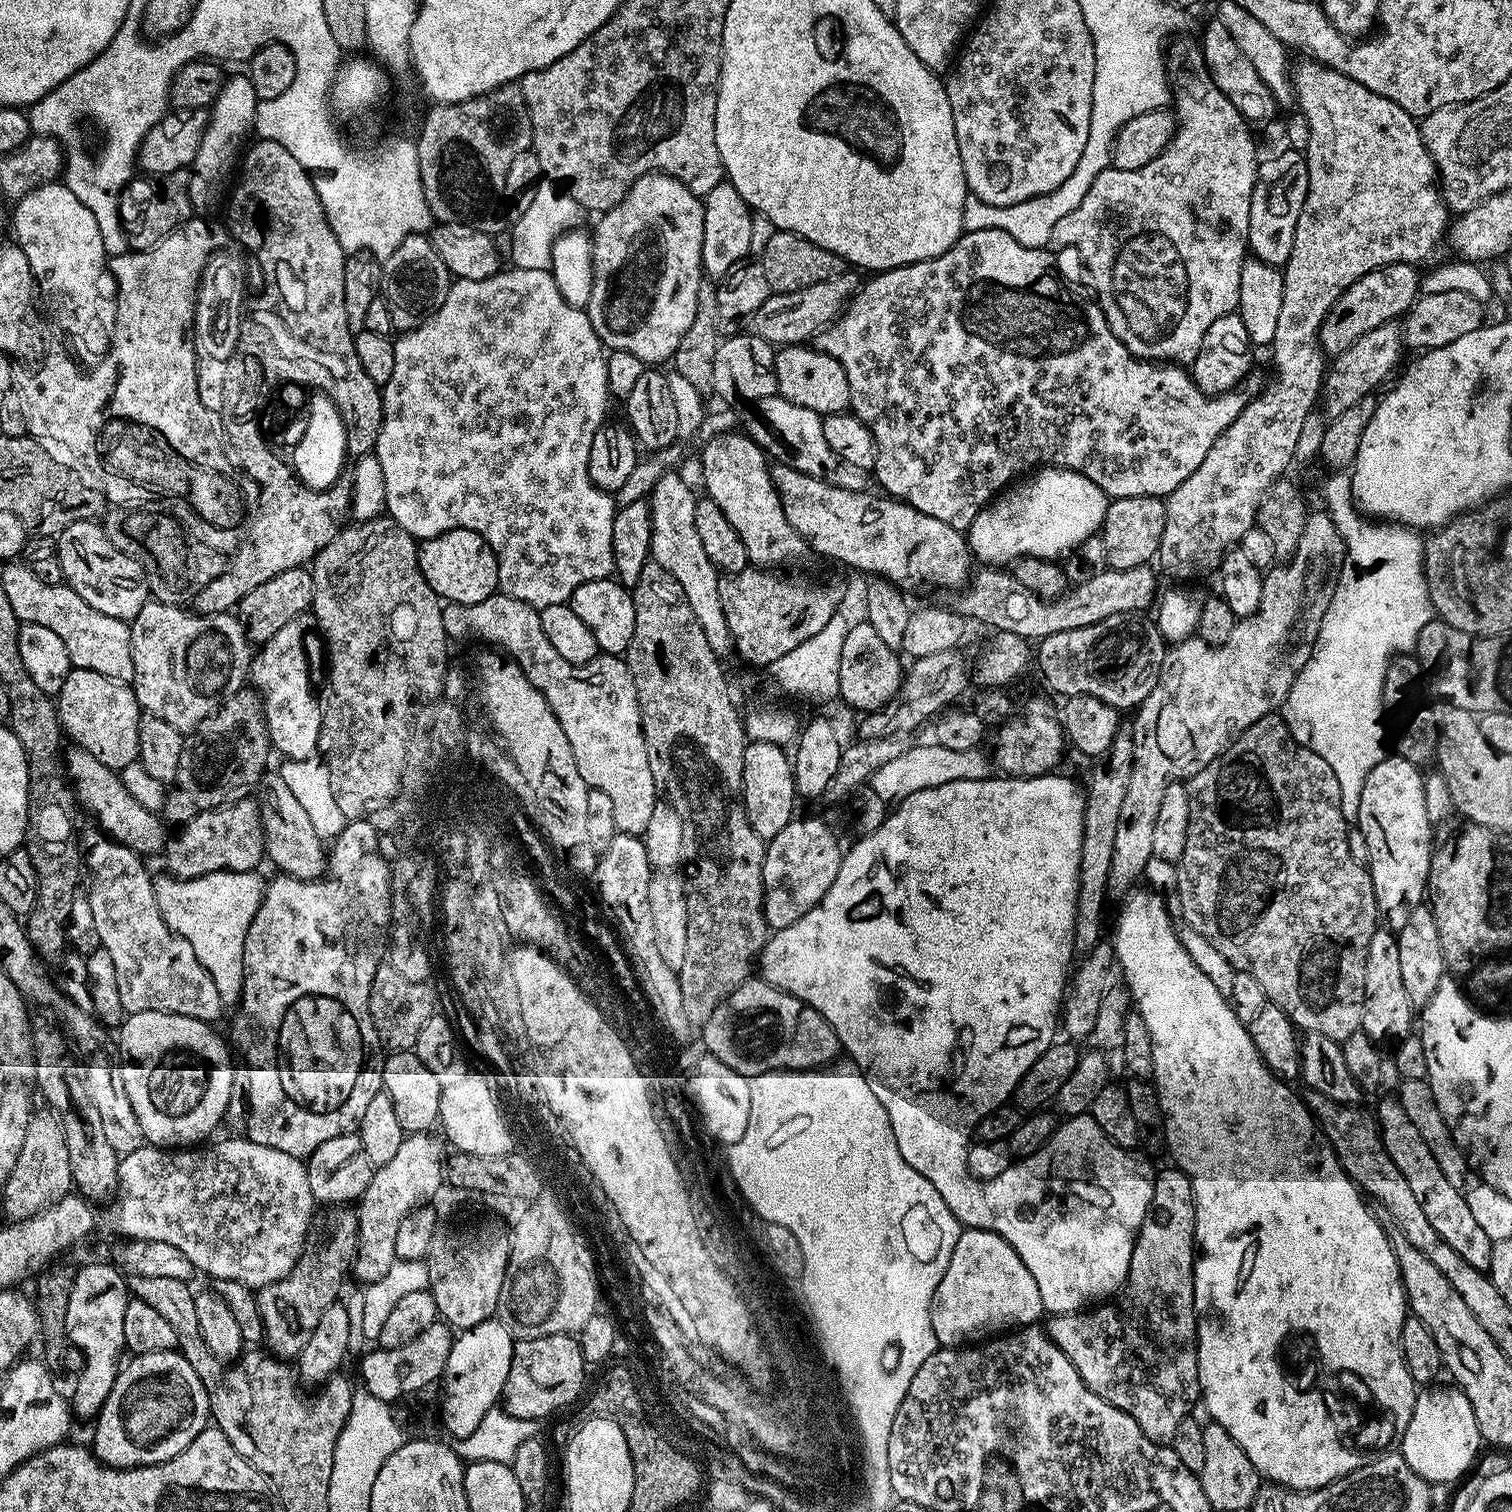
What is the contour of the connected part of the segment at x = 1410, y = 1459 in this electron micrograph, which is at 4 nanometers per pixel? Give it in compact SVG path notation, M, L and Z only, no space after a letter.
M1459 1386L1436 1387L1429 1387L1417 1395L1410 1426L1406 1426L1402 1437L1402 1455L1405 1462L1410 1470L1414 1470L1414 1474L1418 1474L1432 1486L1459 1481L1477 1463L1480 1444L1482 1445L1470 1398L1466 1398Z

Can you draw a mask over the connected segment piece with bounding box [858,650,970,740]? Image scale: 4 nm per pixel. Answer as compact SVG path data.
M942 650L942 654L926 654L926 658L915 658L892 701L881 703L880 707L867 713L860 724L859 739L873 740L887 736L907 737L919 724L931 721L956 700L970 684L970 665L964 661L963 651Z

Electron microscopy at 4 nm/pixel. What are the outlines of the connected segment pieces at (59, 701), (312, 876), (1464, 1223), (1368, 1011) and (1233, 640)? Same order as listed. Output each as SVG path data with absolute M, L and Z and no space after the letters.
M73 668L66 682L62 682L62 690L55 701L63 735L67 739L69 736L75 747L94 754L102 766L113 770L137 763L142 709L136 700L136 693L127 683L111 680L94 670Z
M268 770L260 777L259 787L264 788L264 793L258 796L260 805L260 821L262 822L262 830L264 831L264 854L270 861L273 860L277 864L279 871L286 876L293 876L299 880L318 880L326 872L326 844L320 839L318 834L314 832L314 826L311 825L310 817L306 814L301 803L294 798L293 791L280 776L279 771Z
M1394 1096L1382 1099L1374 1116L1390 1159L1394 1161L1394 1166L1398 1166L1398 1170L1402 1170L1410 1191L1414 1193L1414 1198L1418 1198L1418 1206L1426 1210L1430 1226L1434 1226L1434 1230L1438 1230L1438 1234L1442 1234L1442 1238L1450 1242L1450 1246L1454 1246L1454 1250L1458 1250L1458 1254L1462 1254L1470 1266L1481 1270L1491 1269L1493 1240L1486 1238L1486 1233L1478 1227L1478 1222L1474 1222L1470 1206L1466 1206L1465 1193L1450 1186L1450 1181L1443 1176L1434 1154L1430 1154L1430 1148L1415 1129L1414 1122L1407 1117L1399 1099Z
M1378 930L1370 938L1370 950L1366 950L1366 990L1362 1006L1360 1027L1377 1046L1395 1046L1414 1032L1414 1009L1407 990L1402 987L1402 973L1398 959L1396 932Z
M1320 510L1320 512L1314 513L1313 516L1311 513L1304 521L1304 533L1302 538L1298 538L1298 546L1294 550L1294 554L1288 561L1276 566L1280 568L1274 569L1272 573L1269 571L1265 575L1264 585L1262 586L1262 602L1258 602L1258 610L1253 616L1237 619L1234 630L1230 630L1230 638L1226 638L1226 642L1208 644L1205 640L1193 634L1186 640L1175 641L1165 651L1160 663L1160 673L1156 679L1156 685L1152 687L1148 697L1135 709L1136 721L1130 725L1132 746L1134 748L1132 769L1130 770L1130 786L1126 789L1126 798L1122 801L1122 811L1118 817L1118 831L1116 831L1114 837L1114 858L1110 862L1110 874L1108 875L1108 890L1113 897L1115 895L1117 898L1123 897L1135 885L1132 883L1136 879L1139 881L1143 877L1144 867L1153 858L1154 822L1158 820L1158 809L1162 806L1162 798L1166 796L1166 786L1187 782L1194 774L1198 774L1198 770L1210 766L1210 762L1214 762L1214 758L1221 756L1231 746L1232 741L1239 738L1247 728L1254 726L1254 722L1258 722L1258 718L1273 715L1283 705L1284 699L1290 694L1290 686L1294 686L1296 675L1306 666L1308 659L1312 657L1312 648L1316 644L1318 630L1322 626L1322 618L1326 614L1330 598L1336 589L1336 579L1340 577L1340 567L1343 564L1344 540L1341 539L1338 530L1332 524L1327 511Z

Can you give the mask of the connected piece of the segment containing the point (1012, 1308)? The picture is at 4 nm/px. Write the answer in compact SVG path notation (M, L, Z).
M977 1228L961 1231L954 1254L950 1254L950 1266L946 1266L932 1299L932 1329L937 1345L959 1348L965 1342L987 1341L997 1334L1035 1325L1039 1321L1036 1319L1044 1315L1038 1282L1034 1282L1034 1274L1026 1270L1016 1251L993 1232Z

